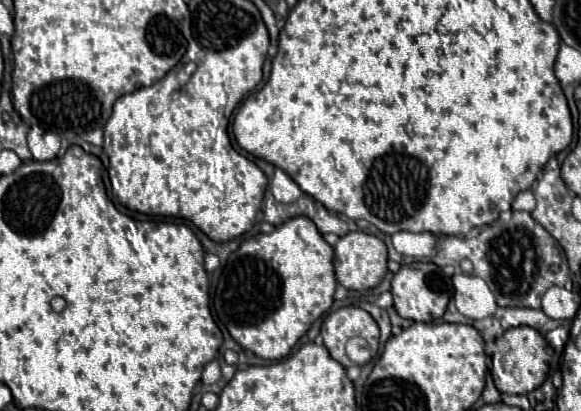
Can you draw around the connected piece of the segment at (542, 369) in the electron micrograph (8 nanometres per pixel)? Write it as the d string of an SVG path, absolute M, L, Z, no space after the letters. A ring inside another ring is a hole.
M530 326L508 328L504 336L488 342L485 351L491 358L491 373L495 386L504 394L528 394L536 390L546 380L548 360L554 354L550 344Z

